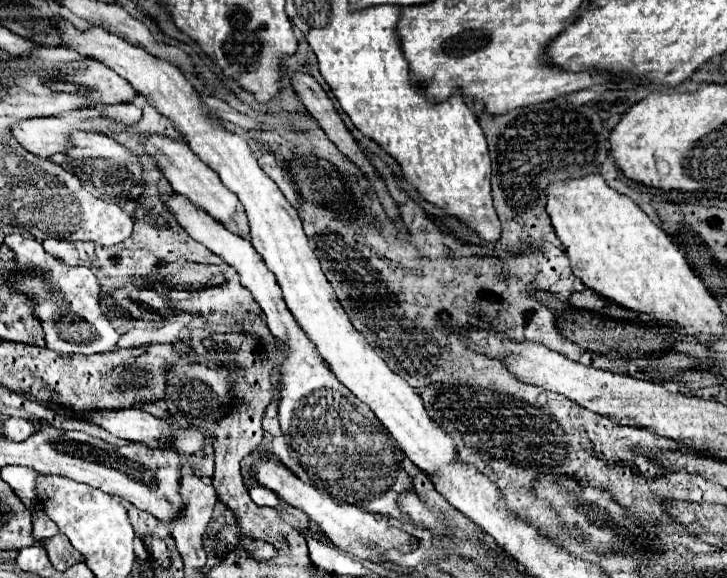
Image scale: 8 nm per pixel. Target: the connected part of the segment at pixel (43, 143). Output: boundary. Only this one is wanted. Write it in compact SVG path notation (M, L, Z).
M58 117L26 119L12 127L14 139L36 157L50 157L68 149L68 131L88 129L96 131L96 125L90 119L80 119L76 125Z

